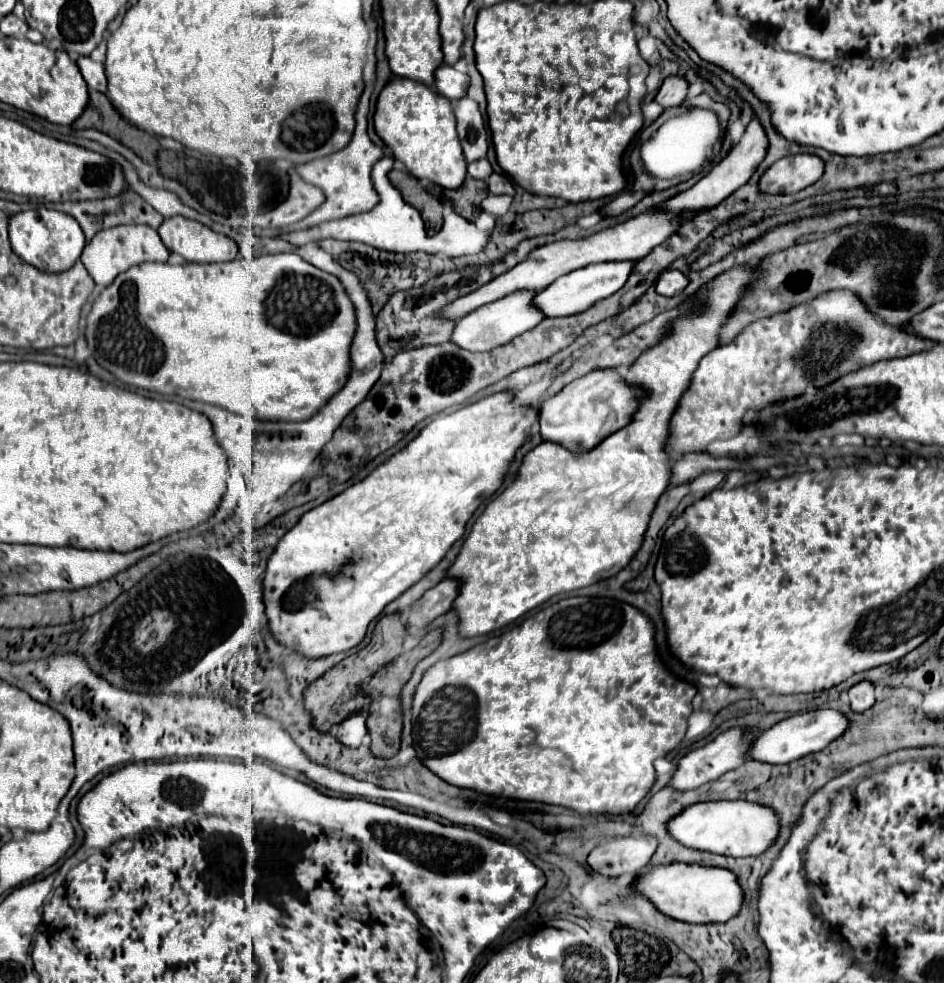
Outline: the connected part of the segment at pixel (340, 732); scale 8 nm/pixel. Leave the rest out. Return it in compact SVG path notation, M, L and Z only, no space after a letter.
M355 713L355 715L351 715L349 719L345 719L343 723L337 725L335 739L339 739L339 743L343 743L345 747L361 747L365 735L367 735L365 715Z

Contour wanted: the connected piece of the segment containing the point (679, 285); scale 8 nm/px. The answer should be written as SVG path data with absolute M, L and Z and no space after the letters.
M665 271L665 273L659 277L655 289L659 291L659 295L673 297L673 295L681 293L681 291L687 287L687 283L689 283L689 281L687 281L687 277L685 277L681 271Z

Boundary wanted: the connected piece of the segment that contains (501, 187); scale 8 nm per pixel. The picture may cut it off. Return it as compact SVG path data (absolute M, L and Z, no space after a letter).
M493 173L489 177L489 191L493 195L509 195L513 197L515 195L515 187L513 187L513 181L507 177L507 175L499 175L499 173Z

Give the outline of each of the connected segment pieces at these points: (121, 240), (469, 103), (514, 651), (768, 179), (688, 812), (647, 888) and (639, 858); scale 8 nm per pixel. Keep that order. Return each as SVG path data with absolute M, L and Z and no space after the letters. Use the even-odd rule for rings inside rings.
M119 225L105 231L99 231L85 247L81 261L87 267L89 275L97 283L97 289L105 289L115 281L115 275L145 263L145 261L167 261L169 251L159 239L159 233L147 225Z
M469 97L461 99L455 107L455 117L457 117L457 133L459 133L465 159L469 163L485 159L489 143L487 143L485 123L483 123L477 103Z
M567 597L541 609L533 617L527 617L521 625L511 627L509 631L491 637L489 641L475 645L461 655L435 663L425 671L421 683L413 693L413 705L411 705L411 725L413 725L411 737L421 763L431 771L435 771L439 779L455 787L471 789L497 799L561 805L581 815L589 815L589 813L619 815L633 811L655 783L653 761L657 757L665 757L683 739L687 729L687 717L693 711L691 701L697 693L693 685L675 679L657 659L653 633L655 629L649 617L629 603L615 599L601 599L601 597Z
M787 155L773 163L761 177L759 189L771 195L783 193L799 193L801 189L813 185L821 179L825 171L825 163L817 155Z
M709 801L687 807L667 823L667 829L685 847L731 857L747 857L763 853L773 843L779 831L779 823L769 807L761 807L757 803Z
M669 863L659 865L639 877L637 893L647 897L661 913L681 919L687 923L711 923L731 919L743 901L743 889L737 883L737 877L719 867L701 867L687 863Z
M621 837L609 839L597 845L587 863L591 869L603 875L623 875L623 873L637 873L641 871L653 857L657 849L657 841L653 837Z

